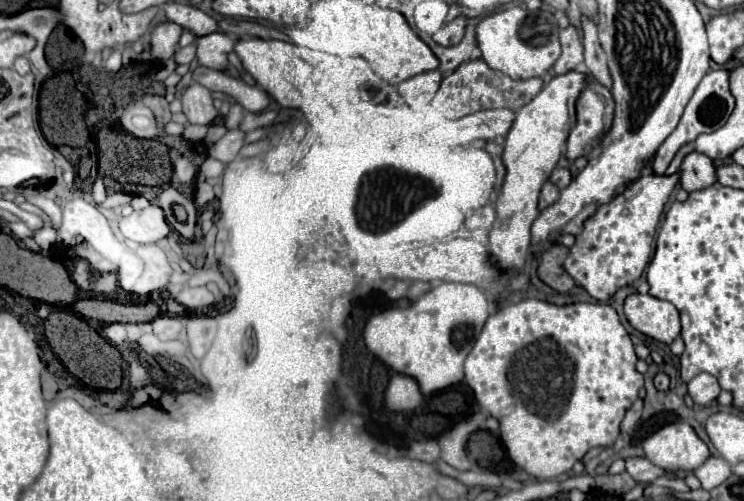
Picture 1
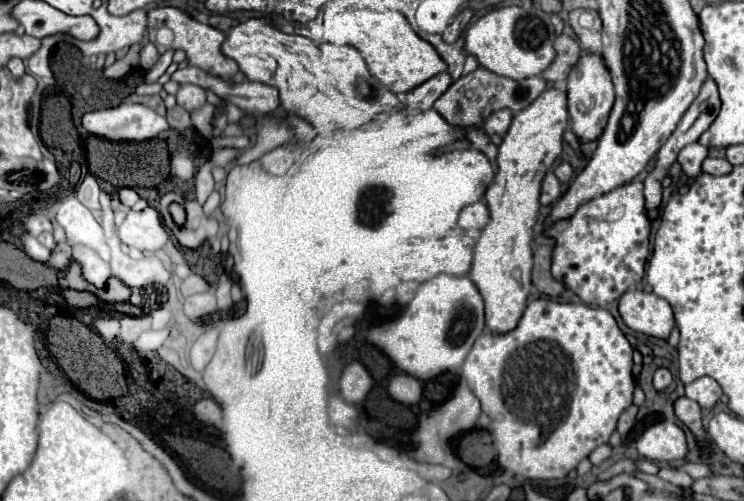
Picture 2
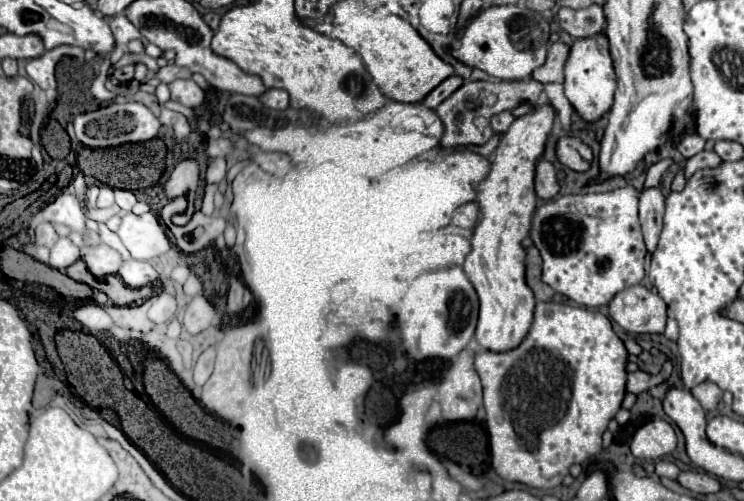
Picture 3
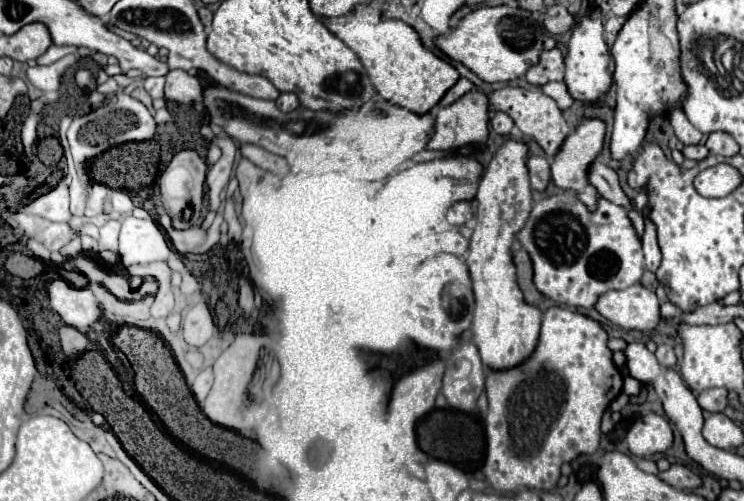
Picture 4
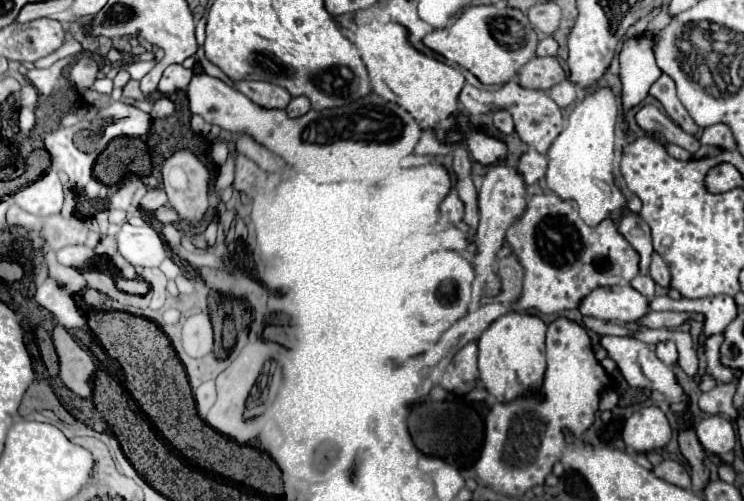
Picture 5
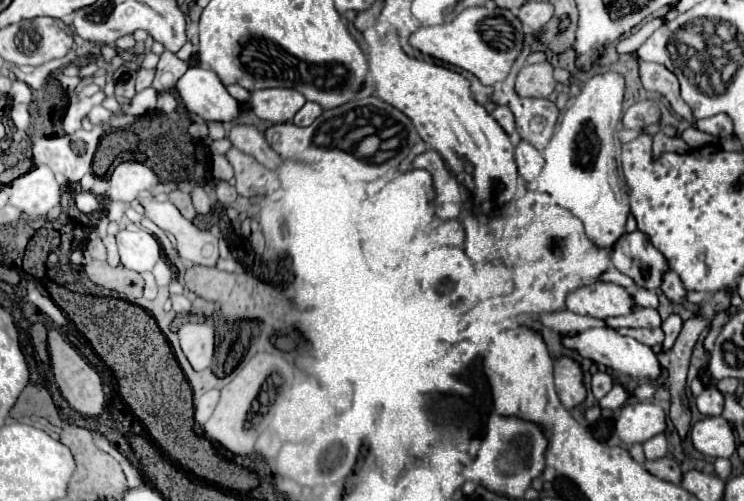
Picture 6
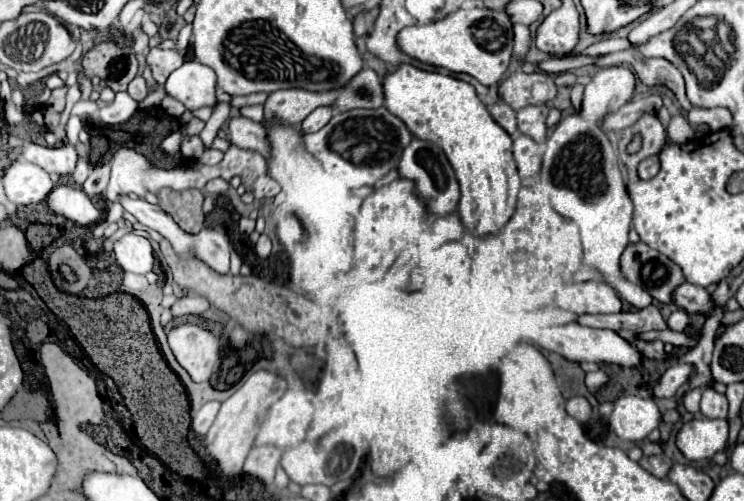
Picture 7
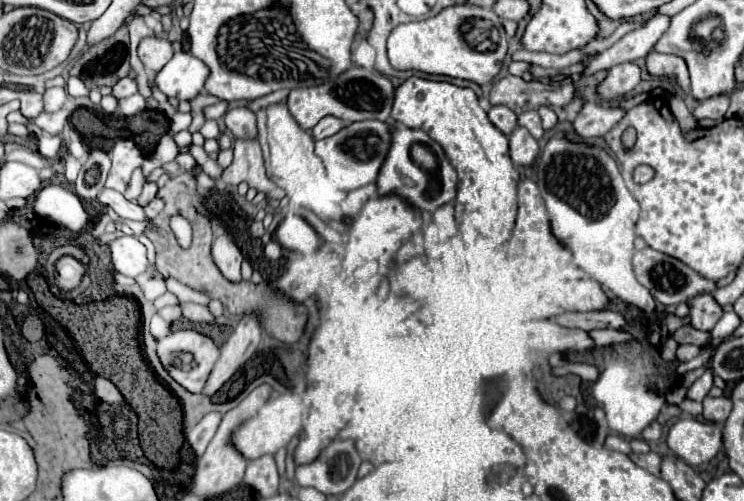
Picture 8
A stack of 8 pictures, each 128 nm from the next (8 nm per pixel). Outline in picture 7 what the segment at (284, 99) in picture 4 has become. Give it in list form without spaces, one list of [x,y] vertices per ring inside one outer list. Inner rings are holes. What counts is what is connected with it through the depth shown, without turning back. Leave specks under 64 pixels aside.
[[[318,106],[316,110],[312,110],[304,122],[302,122],[302,132],[316,132],[320,130],[324,124],[328,124],[328,120],[332,118],[332,108],[328,106]]]

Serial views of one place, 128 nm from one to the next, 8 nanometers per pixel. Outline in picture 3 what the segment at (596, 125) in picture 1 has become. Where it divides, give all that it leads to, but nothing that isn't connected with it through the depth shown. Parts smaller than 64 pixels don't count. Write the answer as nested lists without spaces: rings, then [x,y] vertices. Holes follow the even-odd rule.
[[[596,34],[596,38],[576,40],[572,44],[570,58],[568,58],[566,70],[564,70],[564,90],[566,90],[566,98],[570,100],[572,108],[586,122],[596,122],[610,110],[610,106],[614,102],[616,76],[614,76],[612,58],[608,52],[608,40],[604,34]]]

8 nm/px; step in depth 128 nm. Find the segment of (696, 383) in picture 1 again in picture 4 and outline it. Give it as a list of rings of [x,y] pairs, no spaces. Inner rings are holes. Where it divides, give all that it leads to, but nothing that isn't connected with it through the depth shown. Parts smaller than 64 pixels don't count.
[[[708,388],[698,394],[698,404],[706,412],[722,412],[728,406],[728,390]]]

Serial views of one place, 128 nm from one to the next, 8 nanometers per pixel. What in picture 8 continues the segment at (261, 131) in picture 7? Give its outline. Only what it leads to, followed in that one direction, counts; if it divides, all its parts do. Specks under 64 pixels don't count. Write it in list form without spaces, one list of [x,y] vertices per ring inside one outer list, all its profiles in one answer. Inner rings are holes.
[[[236,106],[236,108],[230,108],[226,112],[226,126],[228,130],[232,132],[232,136],[238,140],[238,138],[256,138],[258,136],[258,130],[256,130],[256,116],[254,112],[250,112],[246,106]]]

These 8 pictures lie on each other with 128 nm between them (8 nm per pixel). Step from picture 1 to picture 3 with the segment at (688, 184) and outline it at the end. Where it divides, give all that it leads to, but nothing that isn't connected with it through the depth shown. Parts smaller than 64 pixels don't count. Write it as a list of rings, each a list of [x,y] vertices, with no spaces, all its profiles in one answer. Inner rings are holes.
[[[688,134],[688,136],[684,136],[682,140],[680,140],[680,144],[678,144],[678,152],[688,160],[688,158],[692,158],[694,154],[698,154],[698,152],[702,152],[704,150],[704,138],[700,138],[698,134]]]

